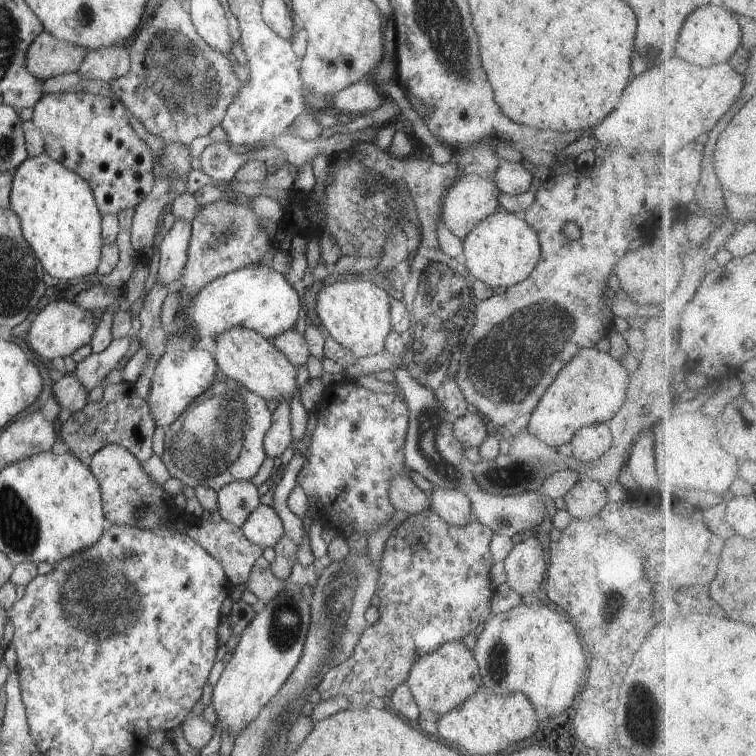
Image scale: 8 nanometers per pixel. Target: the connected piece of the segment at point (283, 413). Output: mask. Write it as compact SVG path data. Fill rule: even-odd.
M282 401L272 413L272 424L266 432L263 447L266 456L280 456L294 440L291 431L291 406L288 401Z

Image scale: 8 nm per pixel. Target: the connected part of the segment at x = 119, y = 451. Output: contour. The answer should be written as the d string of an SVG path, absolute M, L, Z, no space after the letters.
M116 443L106 444L90 457L89 469L100 485L102 506L105 517L111 524L128 525L139 529L162 529L160 526L167 500L172 496L164 491L144 471L140 462L131 452Z

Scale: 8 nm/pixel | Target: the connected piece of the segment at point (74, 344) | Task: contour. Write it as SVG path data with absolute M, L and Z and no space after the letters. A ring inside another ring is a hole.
M58 300L50 302L36 314L30 324L28 334L31 350L40 354L44 360L54 360L57 356L71 356L78 348L90 344L97 324L94 315L74 301Z

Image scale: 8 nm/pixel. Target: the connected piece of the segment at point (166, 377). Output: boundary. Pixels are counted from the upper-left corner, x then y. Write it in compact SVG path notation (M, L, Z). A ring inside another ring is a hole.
M195 349L170 350L165 352L158 364L151 368L151 389L148 400L151 415L158 427L170 426L203 392L215 383L214 376L218 370L216 359L208 351Z

